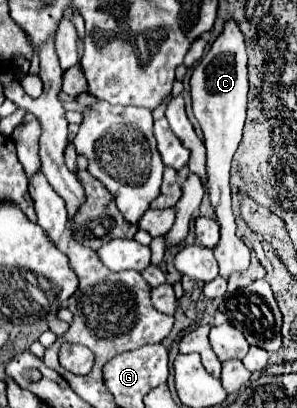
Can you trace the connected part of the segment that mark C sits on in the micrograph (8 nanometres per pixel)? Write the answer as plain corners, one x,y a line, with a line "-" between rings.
228,18
222,32
214,40
210,52
194,66
192,78
192,108
194,116
204,132
206,142
206,192
210,194
210,202
216,210
216,220
222,228
222,238
214,248
214,256
220,266
220,276
230,278
234,272
244,272
250,266
250,250
236,236
236,222
230,206
230,162
242,140
242,128
246,120
246,96
248,96
248,56
244,34
238,28
238,22

